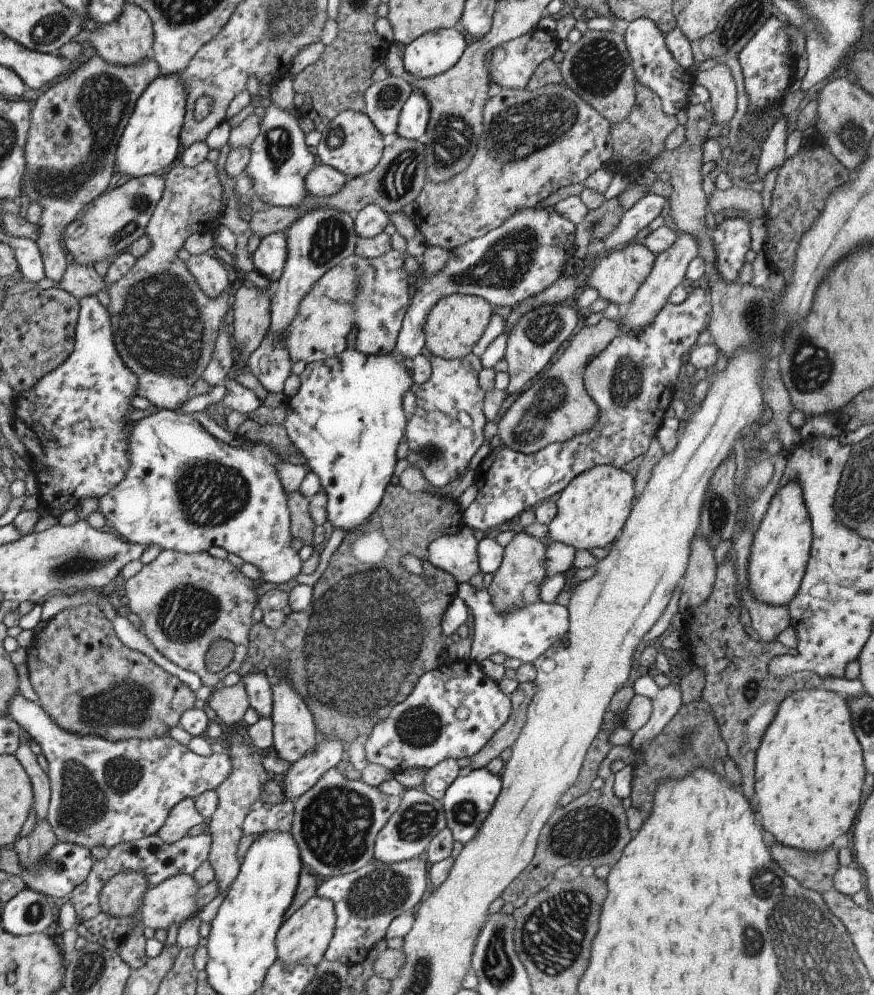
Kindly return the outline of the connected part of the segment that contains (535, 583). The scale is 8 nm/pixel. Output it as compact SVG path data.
M516 532L511 541L503 547L500 567L492 574L492 581L486 588L491 604L497 612L507 612L513 608L539 602L539 584L545 578L545 541L527 536L526 532Z

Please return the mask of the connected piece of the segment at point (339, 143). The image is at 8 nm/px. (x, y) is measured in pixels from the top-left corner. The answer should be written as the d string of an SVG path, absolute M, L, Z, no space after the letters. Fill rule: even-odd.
M351 109L339 112L320 134L320 139L313 153L317 162L342 174L345 178L352 179L369 172L382 159L385 159L385 148L381 141L381 134L375 130L373 123L362 111Z

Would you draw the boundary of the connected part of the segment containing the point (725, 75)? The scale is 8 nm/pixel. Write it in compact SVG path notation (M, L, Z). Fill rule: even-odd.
M717 64L709 71L697 70L693 77L693 84L702 86L708 92L711 124L725 127L735 114L737 90L731 72L727 70L727 66Z

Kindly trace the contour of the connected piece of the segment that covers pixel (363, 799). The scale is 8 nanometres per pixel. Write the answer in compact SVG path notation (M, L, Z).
M335 768L293 801L293 820L287 828L302 864L323 878L344 875L363 868L373 857L377 831L399 806L401 795L386 795L362 781L348 780Z

